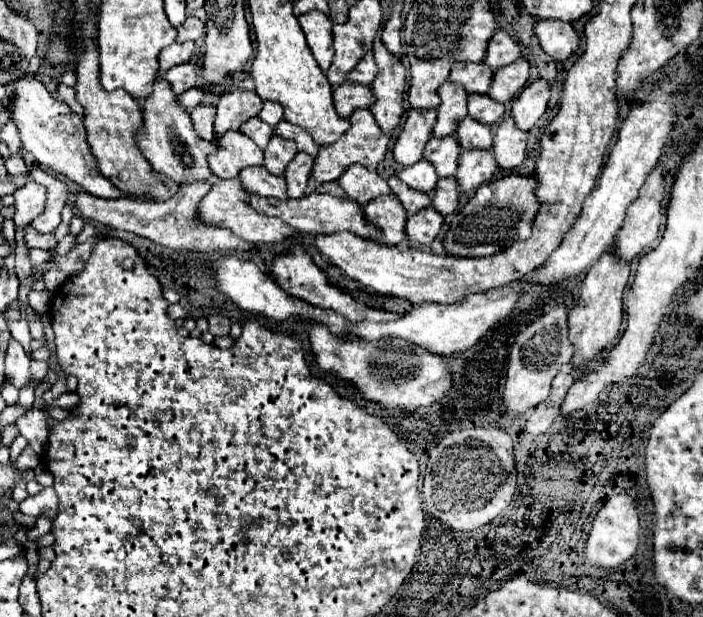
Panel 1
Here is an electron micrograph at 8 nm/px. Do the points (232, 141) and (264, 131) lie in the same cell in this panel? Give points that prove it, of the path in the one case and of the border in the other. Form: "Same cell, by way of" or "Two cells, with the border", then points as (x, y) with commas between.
Two cells, with the border (240, 131), (245, 136), (251, 138), (264, 151)

